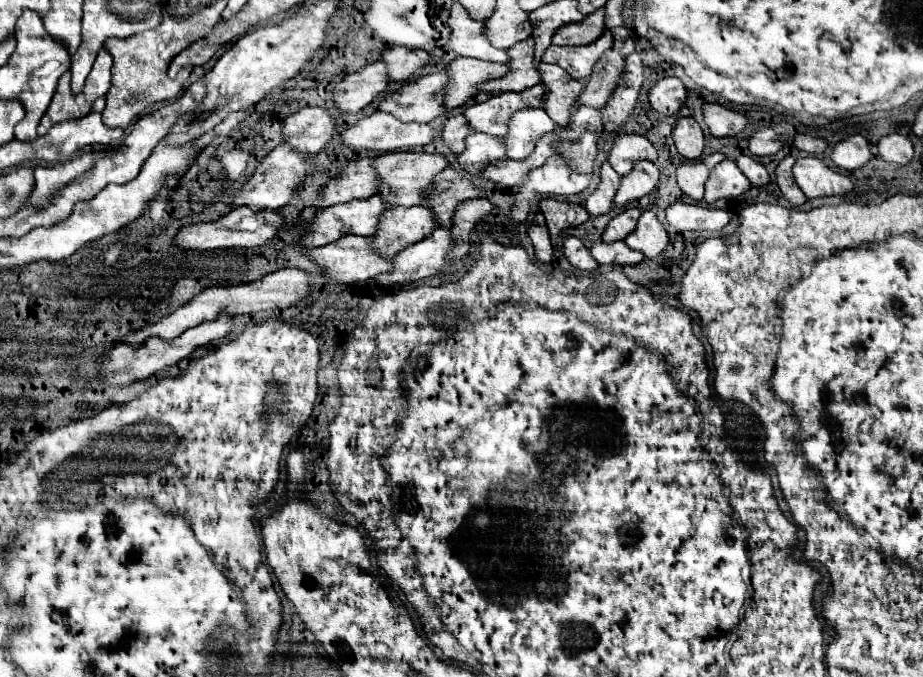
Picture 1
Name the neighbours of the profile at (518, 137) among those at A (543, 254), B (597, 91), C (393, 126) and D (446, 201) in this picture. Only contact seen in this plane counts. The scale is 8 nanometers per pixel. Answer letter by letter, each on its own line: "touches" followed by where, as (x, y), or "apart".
A: apart
B: apart
C: apart
D: apart

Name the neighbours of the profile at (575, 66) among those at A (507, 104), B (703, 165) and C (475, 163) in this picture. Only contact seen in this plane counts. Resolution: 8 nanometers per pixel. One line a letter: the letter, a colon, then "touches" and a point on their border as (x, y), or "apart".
A: apart
B: apart
C: apart

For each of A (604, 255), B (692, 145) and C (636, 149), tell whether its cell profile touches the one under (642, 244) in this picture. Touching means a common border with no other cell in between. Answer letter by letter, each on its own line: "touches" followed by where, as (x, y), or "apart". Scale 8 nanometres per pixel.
A: touches (634, 249)
B: apart
C: apart

